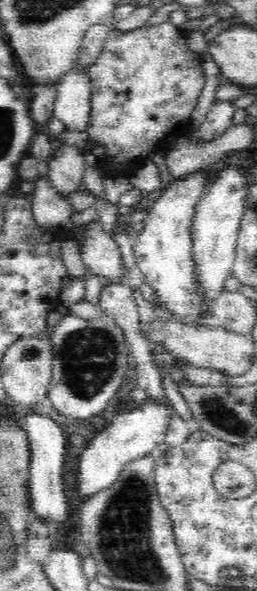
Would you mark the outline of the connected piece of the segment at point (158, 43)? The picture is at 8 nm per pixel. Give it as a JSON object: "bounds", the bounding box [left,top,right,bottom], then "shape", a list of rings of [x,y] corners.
{"bounds":[88,22,205,176],"shape":[[[171,22],[142,26],[121,32],[111,28],[101,55],[88,69],[91,78],[91,124],[89,142],[105,146],[103,166],[113,176],[128,174],[129,163],[137,157],[148,159],[185,136],[191,128],[191,112],[205,85],[202,56],[187,46],[187,32]]]}

